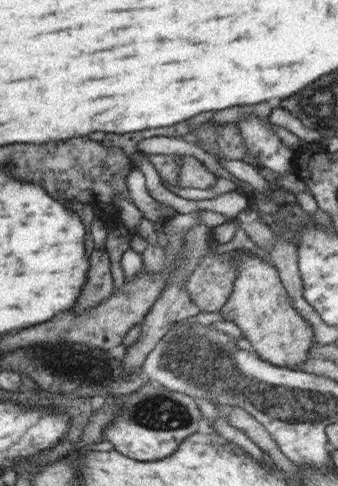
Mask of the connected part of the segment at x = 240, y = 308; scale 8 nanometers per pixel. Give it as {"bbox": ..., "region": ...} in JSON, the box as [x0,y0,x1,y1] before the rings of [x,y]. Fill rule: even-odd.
{"bbox":[219,249,314,370],"region":[[[236,249],[234,255],[238,254],[238,275],[233,282],[233,291],[226,306],[219,312],[240,327],[259,358],[278,367],[295,370],[298,363],[304,364],[310,359],[314,346],[313,329],[292,306],[277,268],[248,249]]]}

